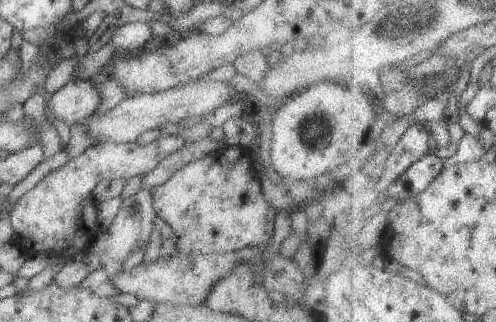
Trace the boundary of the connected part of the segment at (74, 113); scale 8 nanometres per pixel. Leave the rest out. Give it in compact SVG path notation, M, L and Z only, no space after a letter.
M99 78L74 82L69 80L51 95L47 103L47 115L53 115L54 119L64 122L69 129L76 122L85 121L99 107L99 93L93 85L97 80Z

